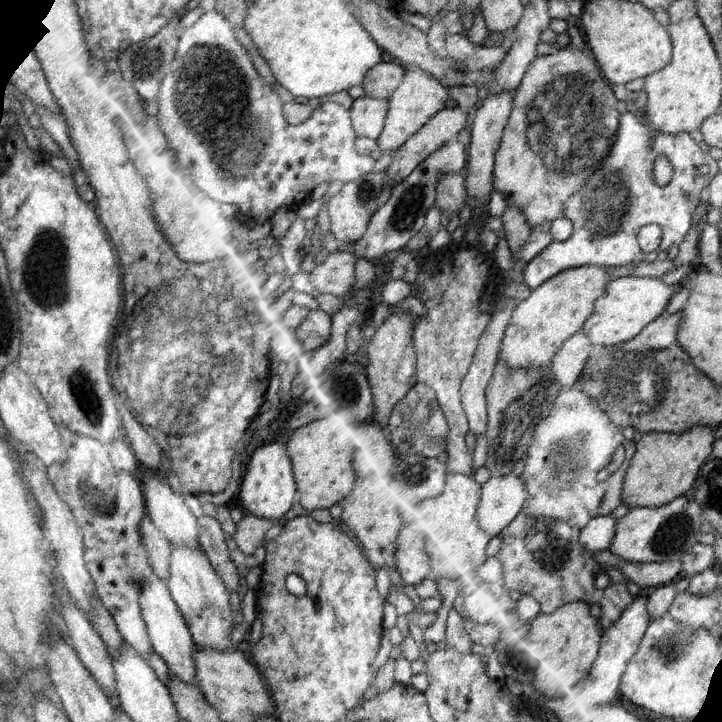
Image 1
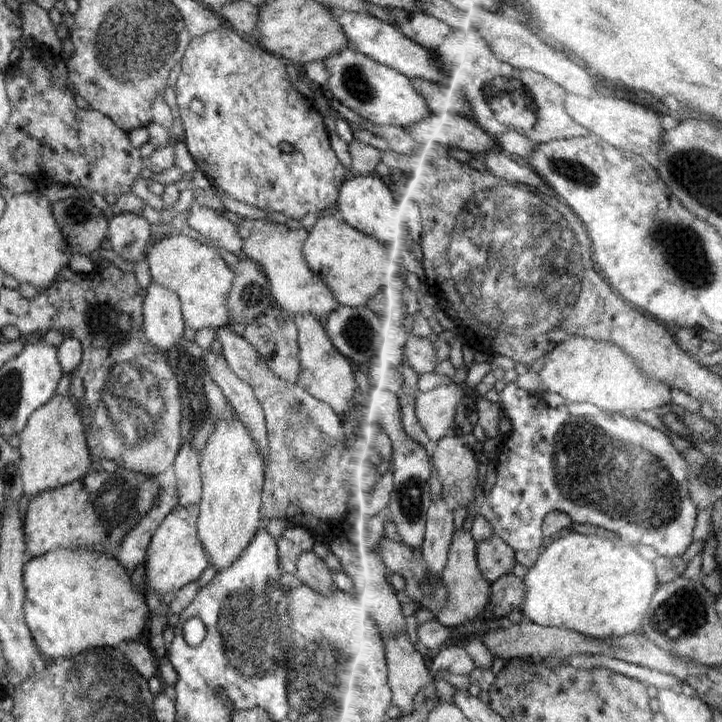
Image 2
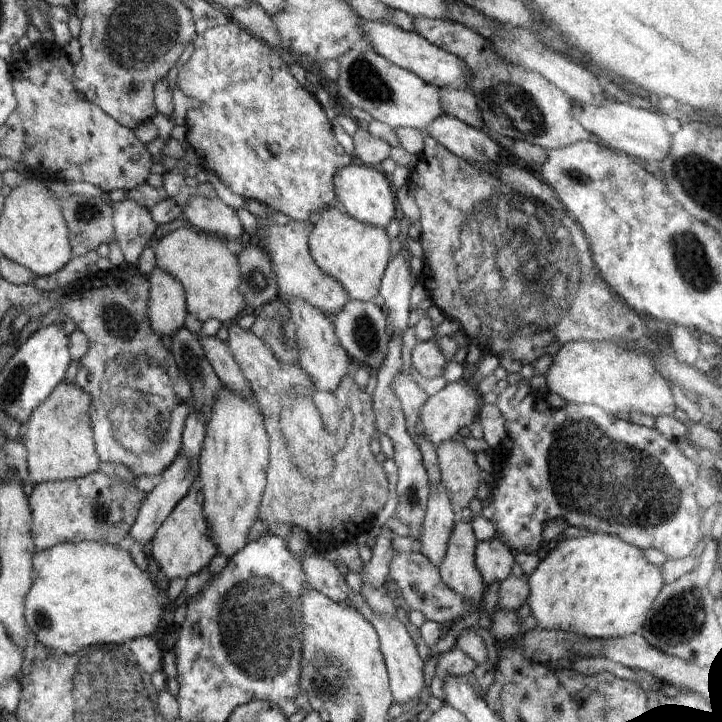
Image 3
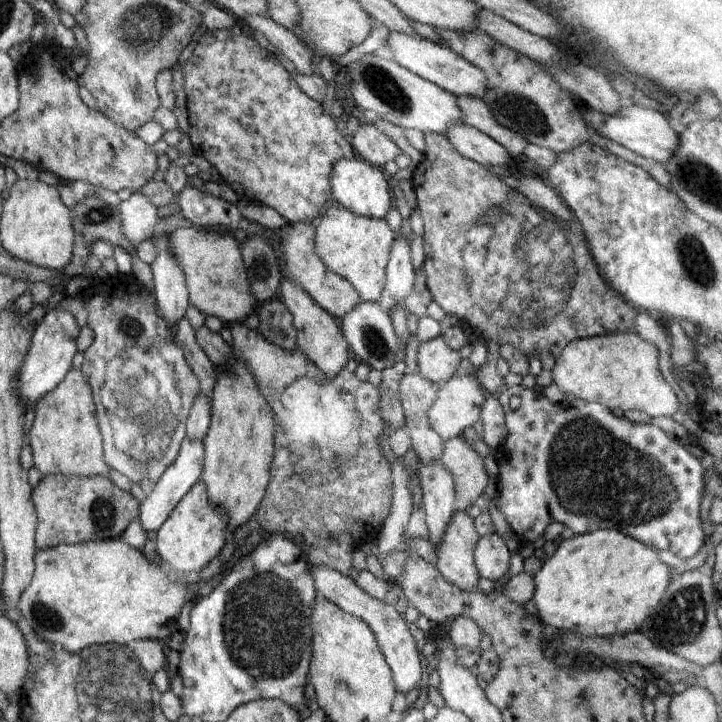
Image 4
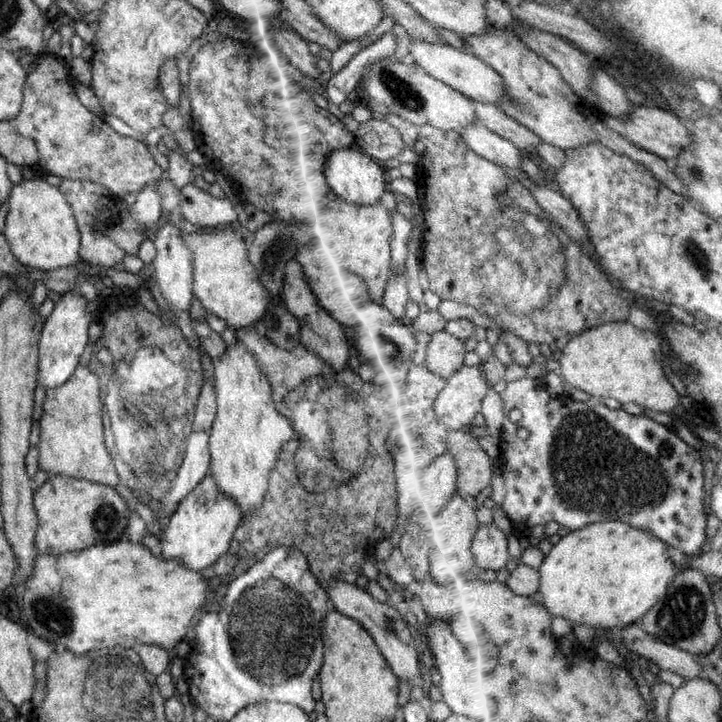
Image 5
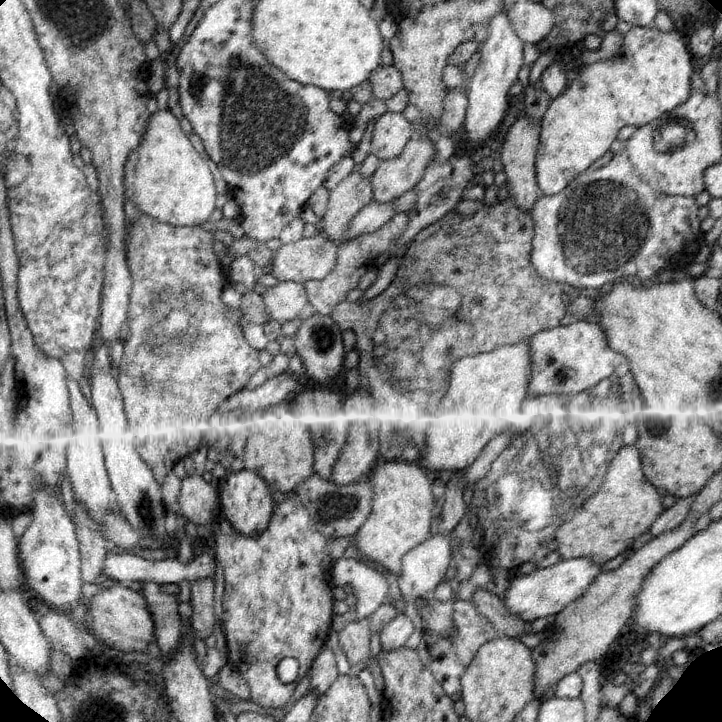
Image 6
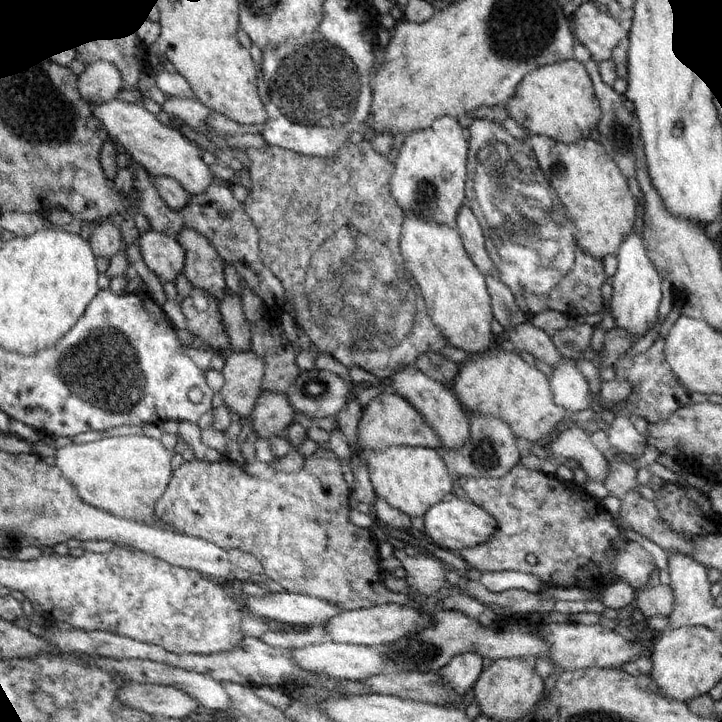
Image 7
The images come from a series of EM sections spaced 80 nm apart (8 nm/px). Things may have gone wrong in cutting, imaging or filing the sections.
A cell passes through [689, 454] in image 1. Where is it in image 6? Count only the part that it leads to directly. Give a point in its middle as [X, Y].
[627, 502]

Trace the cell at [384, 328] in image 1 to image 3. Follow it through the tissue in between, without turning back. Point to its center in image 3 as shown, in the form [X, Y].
[320, 355]

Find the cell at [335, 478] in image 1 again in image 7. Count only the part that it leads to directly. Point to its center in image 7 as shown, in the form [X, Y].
[411, 479]

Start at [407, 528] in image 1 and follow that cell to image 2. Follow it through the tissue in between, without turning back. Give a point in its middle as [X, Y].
[212, 224]

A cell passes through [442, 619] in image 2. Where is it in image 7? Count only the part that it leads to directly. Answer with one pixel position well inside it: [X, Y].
[203, 269]

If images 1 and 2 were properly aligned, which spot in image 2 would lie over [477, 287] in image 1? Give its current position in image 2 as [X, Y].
[303, 491]

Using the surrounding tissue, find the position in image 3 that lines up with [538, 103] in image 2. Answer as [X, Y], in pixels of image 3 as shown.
[537, 107]

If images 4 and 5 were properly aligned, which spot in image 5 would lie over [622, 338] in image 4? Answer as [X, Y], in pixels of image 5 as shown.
[620, 333]

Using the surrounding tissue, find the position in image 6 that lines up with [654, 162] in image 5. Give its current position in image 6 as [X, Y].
[9, 300]

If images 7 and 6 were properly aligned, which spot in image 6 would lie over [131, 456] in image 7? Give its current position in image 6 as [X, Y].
[185, 180]

